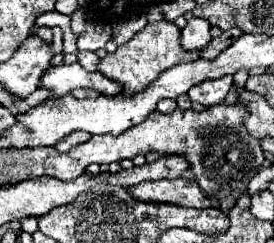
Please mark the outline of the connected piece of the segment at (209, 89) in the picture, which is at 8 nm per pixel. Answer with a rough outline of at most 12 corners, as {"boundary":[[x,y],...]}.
{"boundary":[[233,76],[195,84],[193,102],[213,106],[225,100]]}

